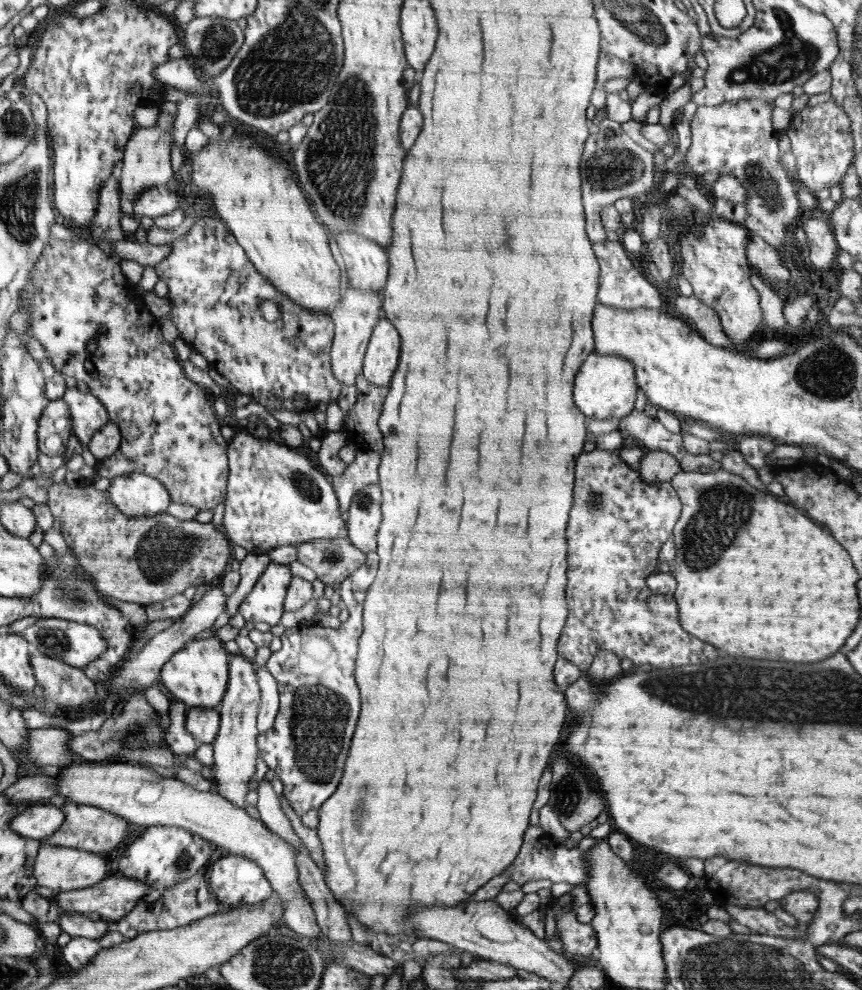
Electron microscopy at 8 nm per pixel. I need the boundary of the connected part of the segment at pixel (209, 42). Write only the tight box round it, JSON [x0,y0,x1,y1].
[179,17,245,81]

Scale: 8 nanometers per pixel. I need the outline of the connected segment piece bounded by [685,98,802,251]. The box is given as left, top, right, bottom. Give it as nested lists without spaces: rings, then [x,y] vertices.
[[[761,98],[699,106],[690,123],[692,142],[686,151],[685,172],[696,178],[708,170],[735,176],[747,190],[745,206],[748,216],[742,226],[751,235],[756,234],[773,247],[787,251],[802,208],[796,184],[780,164],[780,133],[772,127],[773,108],[772,103]]]

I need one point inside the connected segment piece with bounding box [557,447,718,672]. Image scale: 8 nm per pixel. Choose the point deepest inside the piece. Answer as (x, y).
(619, 522)

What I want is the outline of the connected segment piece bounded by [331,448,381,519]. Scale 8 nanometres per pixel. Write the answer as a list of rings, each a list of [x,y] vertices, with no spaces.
[[[358,448],[354,460],[342,475],[331,478],[342,516],[346,519],[352,498],[368,485],[379,484],[379,467],[381,453],[374,450]]]

